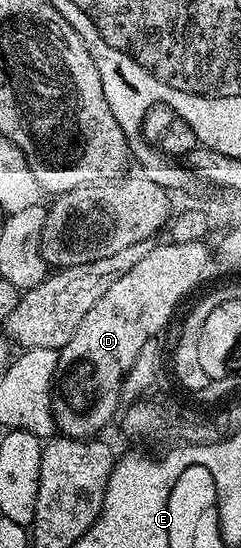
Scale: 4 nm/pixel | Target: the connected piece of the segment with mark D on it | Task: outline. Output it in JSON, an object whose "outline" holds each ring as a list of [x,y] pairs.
{"outline":[[[202,241],[155,244],[140,263],[120,275],[96,304],[84,315],[76,335],[57,354],[58,394],[52,397],[54,424],[61,436],[85,441],[98,433],[120,409],[122,381],[141,353],[147,352],[150,340],[169,323],[178,304],[197,287],[212,261],[212,249]]]}

